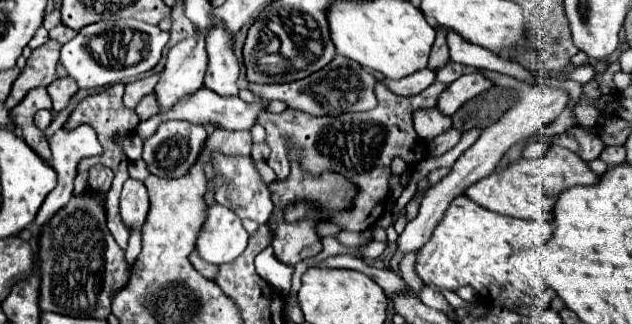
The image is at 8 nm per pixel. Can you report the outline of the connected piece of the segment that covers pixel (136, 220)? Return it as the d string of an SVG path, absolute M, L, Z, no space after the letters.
M129 178L123 184L123 194L121 194L121 218L131 230L129 248L125 252L129 268L135 264L135 258L141 252L141 226L145 224L147 212L149 212L147 188L143 186L143 182Z

